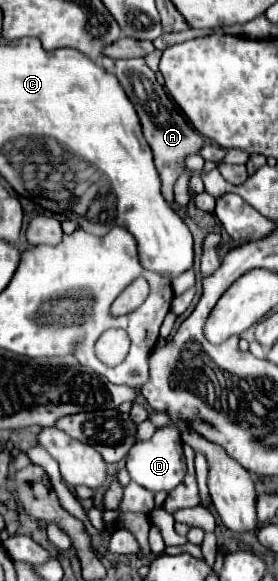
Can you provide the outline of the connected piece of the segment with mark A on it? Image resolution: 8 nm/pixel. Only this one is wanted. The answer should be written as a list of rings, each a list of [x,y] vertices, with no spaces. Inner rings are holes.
[[[121,58],[115,60],[115,76],[119,78],[121,86],[125,88],[129,100],[133,102],[141,126],[143,126],[143,136],[147,144],[153,150],[155,156],[155,166],[163,182],[163,196],[169,204],[173,204],[173,186],[177,178],[185,172],[185,158],[189,154],[199,154],[201,148],[205,146],[205,138],[195,132],[195,128],[185,120],[185,116],[179,112],[179,108],[173,104],[165,88],[155,80],[153,70],[145,64],[143,58]]]

